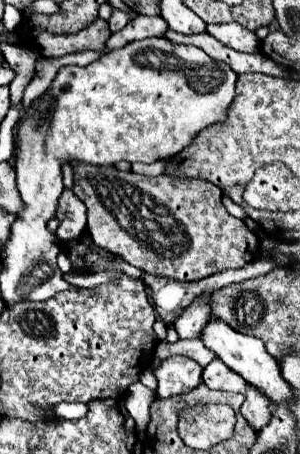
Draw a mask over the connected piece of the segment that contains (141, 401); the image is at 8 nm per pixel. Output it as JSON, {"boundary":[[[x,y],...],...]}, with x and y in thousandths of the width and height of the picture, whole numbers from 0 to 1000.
{"boundary":[[[470,839],[443,844],[437,857],[423,861],[417,896],[423,896],[430,914],[450,923],[457,945],[470,945],[477,954],[483,954],[483,945],[497,936],[497,892],[503,892],[510,879],[517,879],[517,861],[483,852]]]}

